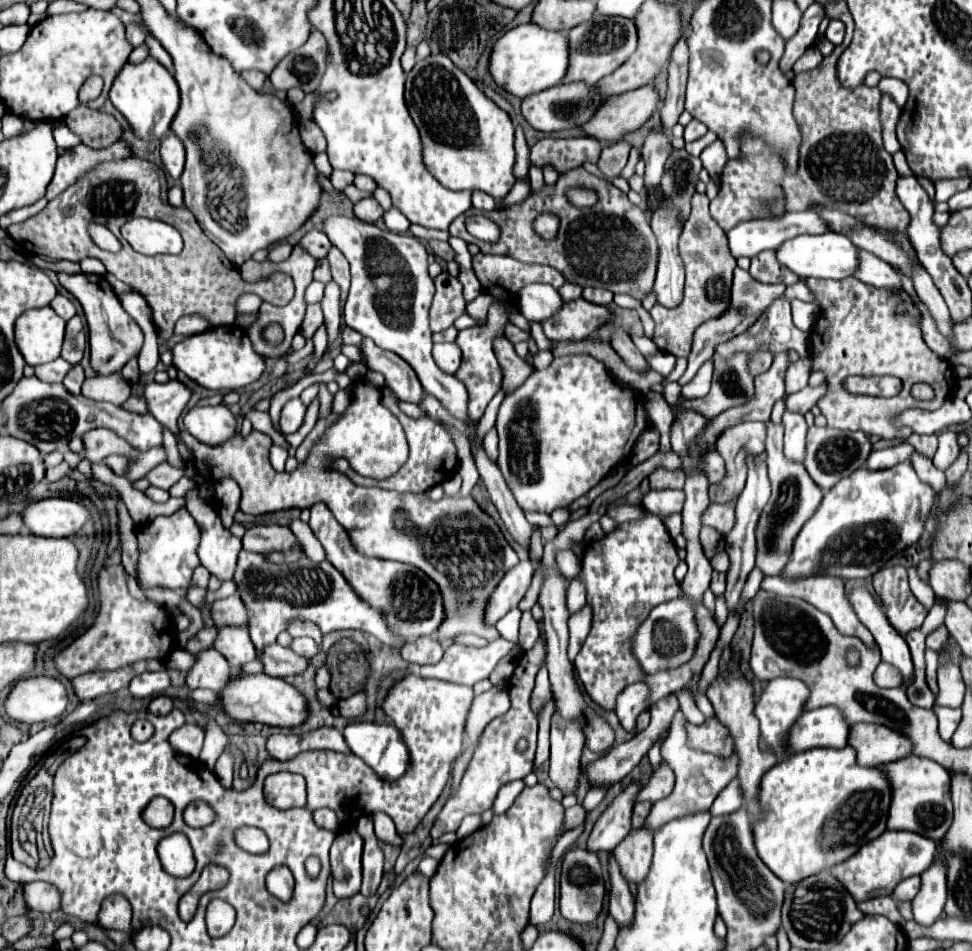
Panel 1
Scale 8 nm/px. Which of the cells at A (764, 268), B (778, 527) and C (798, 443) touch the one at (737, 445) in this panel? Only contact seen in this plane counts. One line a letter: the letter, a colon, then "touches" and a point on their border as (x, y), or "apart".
A: apart
B: touches (765, 436)
C: apart

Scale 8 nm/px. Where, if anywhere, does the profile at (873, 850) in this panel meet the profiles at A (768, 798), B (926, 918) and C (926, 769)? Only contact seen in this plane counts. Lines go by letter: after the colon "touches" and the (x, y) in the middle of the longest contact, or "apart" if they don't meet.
A: touches (858, 850)
B: touches (933, 861)
C: touches (914, 832)

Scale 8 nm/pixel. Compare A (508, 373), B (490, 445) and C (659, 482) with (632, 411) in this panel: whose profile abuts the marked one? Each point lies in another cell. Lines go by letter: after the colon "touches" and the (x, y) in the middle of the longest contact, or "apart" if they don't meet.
A: touches (520, 385)
B: touches (498, 443)
C: apart

